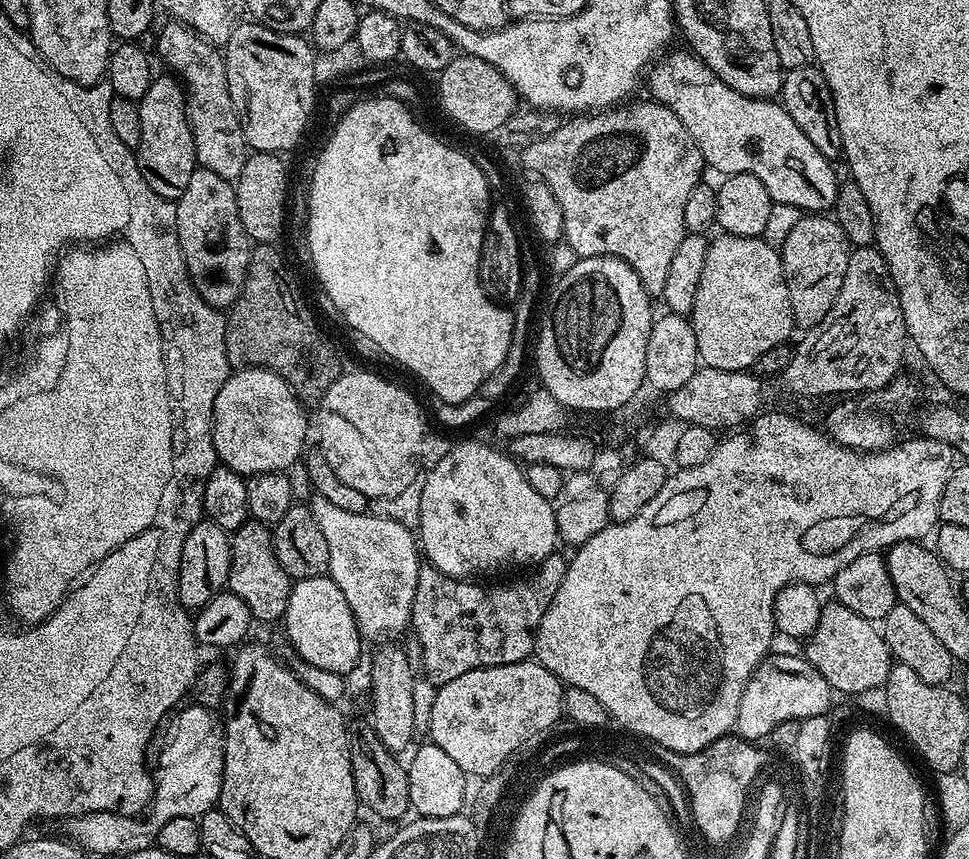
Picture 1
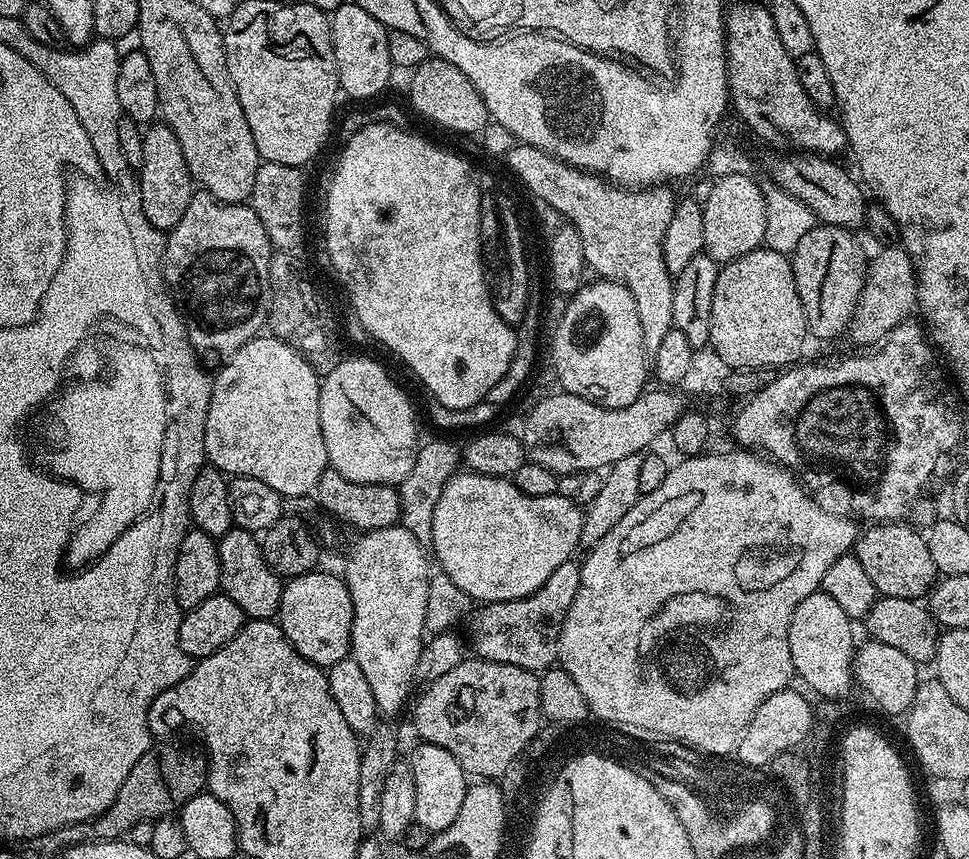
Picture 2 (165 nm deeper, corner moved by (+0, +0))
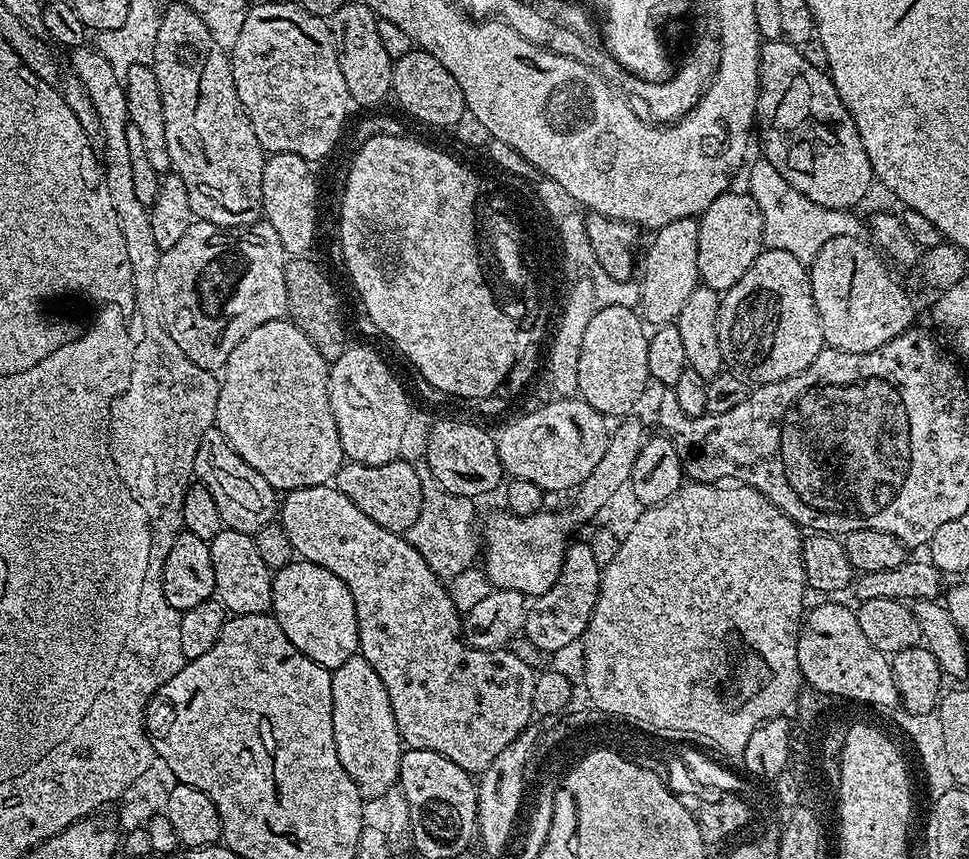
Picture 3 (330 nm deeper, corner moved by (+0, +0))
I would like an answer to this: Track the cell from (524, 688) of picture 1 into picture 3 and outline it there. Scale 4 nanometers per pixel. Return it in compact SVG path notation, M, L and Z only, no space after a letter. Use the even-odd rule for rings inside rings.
M332 484L306 486L287 493L278 504L278 522L286 530L286 538L290 538L292 551L299 559L314 562L318 566L330 570L338 578L342 578L342 582L346 582L346 590L350 590L350 598L354 598L354 610L358 618L359 655L364 656L366 662L370 662L370 666L374 666L374 674L378 674L378 678L382 678L382 686L386 686L386 694L390 698L390 706L394 710L394 722L398 726L398 734L408 748L437 752L450 758L450 762L454 762L454 766L462 766L462 770L466 770L470 774L479 774L488 769L490 762L494 762L494 758L498 758L498 754L502 754L502 750L511 748L514 738L518 738L518 734L522 734L524 729L533 723L532 699L534 698L534 682L537 673L532 672L531 666L522 657L515 656L512 650L499 648L482 650L481 648L471 648L466 643L462 635L462 613L455 608L454 602L451 601L445 581L436 576L434 570L426 564L426 560L422 558L418 550L401 533L386 530L382 526L378 526L378 522L366 518L366 514L362 514L362 510L358 510L358 506L354 506L354 502L350 502L350 498L346 498L346 494L342 494Z

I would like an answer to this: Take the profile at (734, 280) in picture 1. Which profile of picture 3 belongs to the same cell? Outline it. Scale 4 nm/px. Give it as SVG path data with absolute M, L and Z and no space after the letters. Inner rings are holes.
M765 248L758 258L754 258L750 270L746 270L746 274L742 274L742 278L732 289L723 293L720 302L720 317L718 318L718 342L720 343L722 354L724 355L725 365L731 366L735 371L739 372L741 376L747 378L756 386L785 380L794 374L798 374L802 370L806 370L806 366L810 366L810 362L814 362L814 358L818 358L818 354L826 345L824 335L822 334L820 319L818 318L818 306L814 306L812 277L809 269L806 267L805 261L794 258L794 254L786 254L786 250L774 250L773 248Z

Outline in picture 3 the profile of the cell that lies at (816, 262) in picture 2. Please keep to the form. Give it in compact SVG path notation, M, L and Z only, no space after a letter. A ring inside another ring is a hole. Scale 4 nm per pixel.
M858 236L830 238L830 242L818 250L810 262L810 275L814 306L818 306L827 347L850 354L866 354L886 346L886 342L913 327L916 308L887 267L881 253L867 239Z

